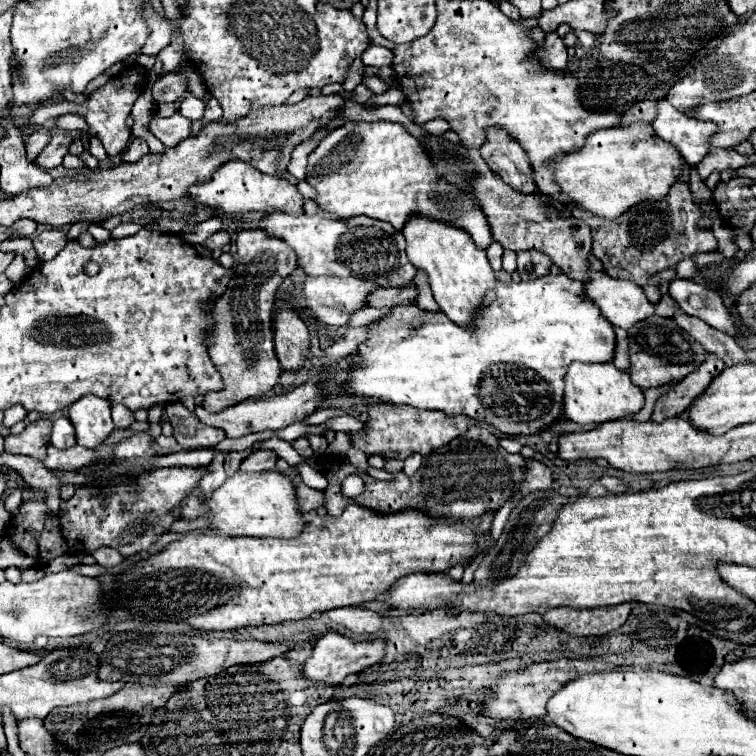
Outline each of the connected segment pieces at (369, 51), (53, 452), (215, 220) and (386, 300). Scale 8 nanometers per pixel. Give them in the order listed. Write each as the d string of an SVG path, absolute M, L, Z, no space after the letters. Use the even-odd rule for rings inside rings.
M370 44L370 46L364 50L364 54L362 54L362 62L364 62L366 66L376 66L376 68L380 68L380 66L390 66L392 60L394 60L394 54L392 54L388 48L374 46L374 44Z
M48 444L42 464L50 470L76 470L80 466L86 466L86 464L92 464L92 462L98 462L98 460L100 458L96 458L92 450L82 448L82 446L72 446L68 450L58 450L58 448L52 448Z
M212 217L207 221L201 222L191 231L183 235L184 240L189 244L202 244L212 234L222 230L223 224L220 217Z
M414 284L404 288L376 288L368 294L366 304L372 308L392 308L396 304L408 304L416 300Z

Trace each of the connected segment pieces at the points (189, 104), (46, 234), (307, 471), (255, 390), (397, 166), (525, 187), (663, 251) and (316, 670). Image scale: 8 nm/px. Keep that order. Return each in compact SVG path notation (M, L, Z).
M188 96L188 98L182 100L178 112L180 112L182 116L190 118L190 120L198 120L198 118L202 118L202 114L204 114L204 102L198 100L198 98L194 98L194 96Z
M48 228L48 230L42 230L40 234L36 234L32 238L32 246L38 254L38 258L44 262L44 260L50 260L54 258L64 246L66 246L66 232L58 230L58 228Z
M306 463L296 465L295 468L298 470L302 481L307 486L310 486L311 488L319 491L322 491L327 487L328 482L322 472L313 469Z
M258 228L240 232L236 238L236 248L238 260L234 264L234 276L230 278L224 294L210 302L214 326L206 340L210 360L218 368L224 388L204 394L202 406L208 408L208 412L220 412L236 402L262 396L278 384L278 376L282 372L272 342L272 310L278 286L296 268L296 254L292 248L288 248L288 244L264 236L264 232Z
M346 122L342 128L332 130L308 156L308 168L306 168L306 182L316 190L314 202L320 210L336 214L336 216L368 216L376 220L390 222L396 230L404 226L404 220L412 212L420 212L424 216L432 216L436 220L448 220L450 224L456 224L470 232L472 240L478 248L488 248L492 242L490 226L482 214L482 210L472 204L474 200L456 186L446 184L436 172L432 170L428 156L422 148L422 144L404 130L404 126L394 122Z
M486 128L484 132L486 140L480 146L480 154L490 170L522 194L536 192L532 164L524 148L520 148L520 142L512 140L504 128Z
M676 182L672 184L668 196L664 196L662 200L640 202L618 216L614 222L594 228L592 254L604 264L604 272L608 276L640 284L646 298L656 304L660 300L660 290L652 282L648 282L648 276L662 272L692 254L718 250L718 240L714 238L712 230L698 226L700 218L702 210L694 202L688 184Z
M328 632L322 636L312 650L312 656L306 660L302 672L304 678L312 682L326 682L326 684L342 684L344 678L352 672L364 672L368 666L380 662L384 656L384 642L372 640L372 642L356 642L350 638L340 636L338 632Z

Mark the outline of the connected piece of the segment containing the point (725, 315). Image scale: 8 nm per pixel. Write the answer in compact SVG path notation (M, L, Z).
M672 280L668 286L668 294L680 304L686 314L702 318L716 330L728 332L732 336L738 334L738 328L734 326L734 320L724 306L720 294L706 284L694 280Z

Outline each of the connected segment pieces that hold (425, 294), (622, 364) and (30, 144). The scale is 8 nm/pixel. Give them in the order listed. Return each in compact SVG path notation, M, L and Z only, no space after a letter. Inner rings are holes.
M417 270L417 274L413 280L418 290L418 296L416 300L417 306L422 310L428 310L433 312L441 311L440 307L434 300L432 295L427 275L422 270Z
M614 326L616 332L616 358L614 358L614 366L620 370L628 370L628 334L626 330Z
M40 126L36 132L32 132L28 136L28 140L26 140L26 156L28 156L28 160L34 160L40 154L40 150L48 144L50 138L52 138L52 128L48 128L48 126Z

